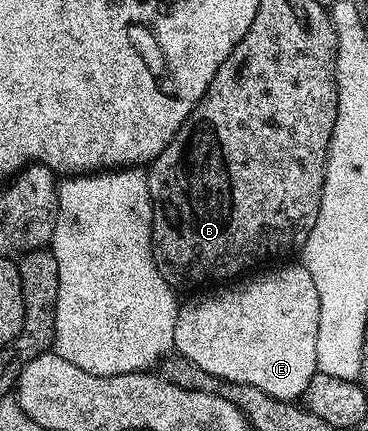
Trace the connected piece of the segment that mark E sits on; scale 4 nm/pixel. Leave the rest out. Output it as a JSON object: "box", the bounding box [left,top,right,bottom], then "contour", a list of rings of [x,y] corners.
{"box":[174,263,320,402],"contour":[[[284,263],[281,269],[272,269],[269,273],[264,273],[261,277],[256,277],[253,281],[241,280],[239,283],[241,285],[236,285],[233,289],[220,289],[217,293],[212,293],[209,297],[204,297],[196,306],[181,304],[176,310],[176,322],[174,323],[174,349],[179,356],[184,357],[188,361],[193,361],[198,367],[202,367],[202,371],[206,371],[210,375],[214,375],[218,379],[223,381],[233,381],[234,383],[242,383],[243,385],[249,385],[250,387],[258,387],[258,391],[262,391],[266,395],[270,395],[274,399],[279,401],[290,401],[295,402],[298,398],[301,398],[308,389],[308,384],[312,382],[312,376],[318,372],[316,368],[316,352],[318,351],[318,315],[320,314],[320,304],[318,303],[318,290],[314,288],[314,279],[310,279],[310,271],[306,271],[306,267],[302,263],[296,263],[296,265],[288,265],[292,263]]]}

